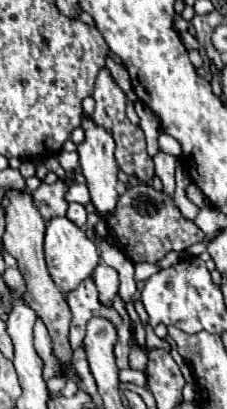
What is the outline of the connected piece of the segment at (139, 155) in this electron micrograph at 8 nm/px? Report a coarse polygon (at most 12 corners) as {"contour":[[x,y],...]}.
{"contour":[[101,69],[95,125],[111,133],[119,169],[141,183],[155,177],[141,127],[125,115],[125,93]]}

